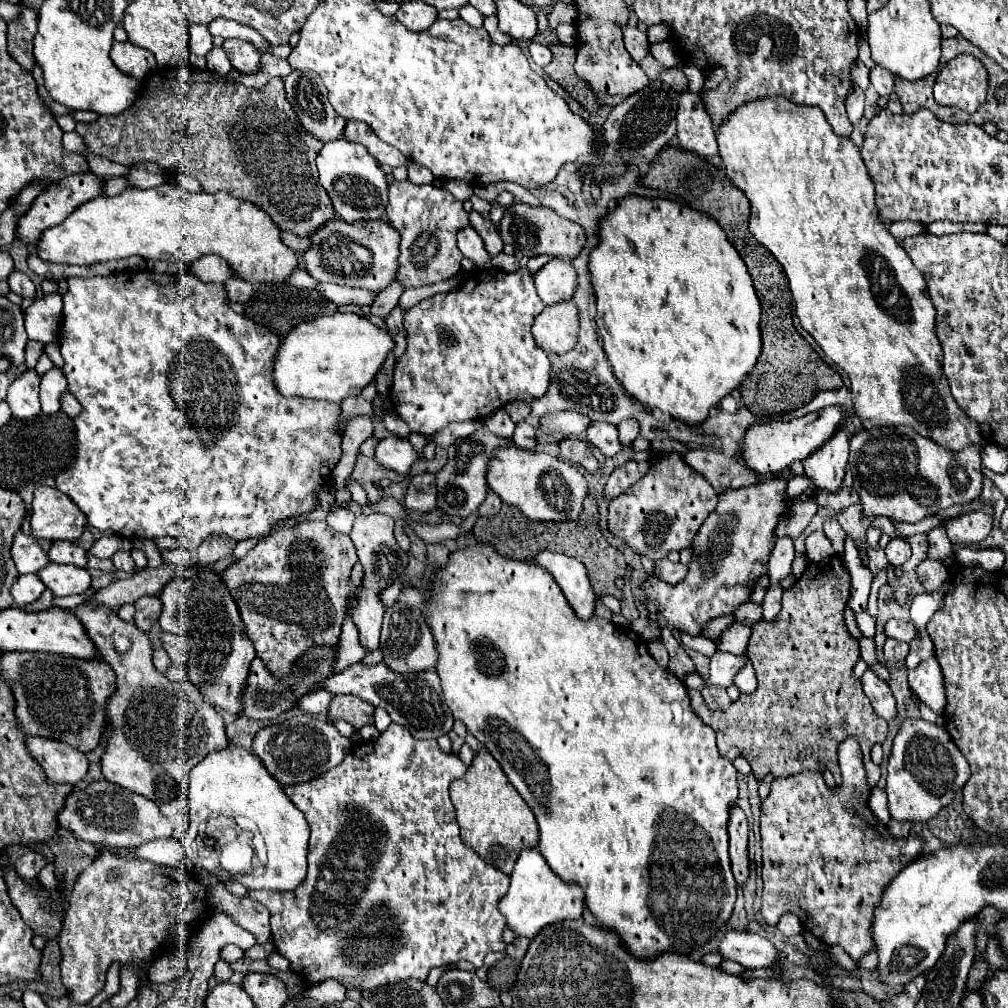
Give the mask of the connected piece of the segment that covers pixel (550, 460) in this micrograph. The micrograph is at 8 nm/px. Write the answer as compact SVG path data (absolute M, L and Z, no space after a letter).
M518 447L498 449L494 453L488 469L488 487L532 521L574 521L582 513L582 501L588 495L586 477L578 467L548 453Z

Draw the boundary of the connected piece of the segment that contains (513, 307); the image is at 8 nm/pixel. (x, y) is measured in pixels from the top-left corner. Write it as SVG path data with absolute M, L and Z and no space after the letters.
M474 269L458 289L432 295L404 311L408 345L406 353L396 361L390 401L400 419L410 425L410 431L428 437L444 429L448 423L486 419L494 409L512 401L542 397L548 389L552 363L544 349L534 341L530 327L544 307L528 269L518 269L514 273Z

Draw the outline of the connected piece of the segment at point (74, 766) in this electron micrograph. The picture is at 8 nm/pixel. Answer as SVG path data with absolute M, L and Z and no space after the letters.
M26 737L24 743L48 781L74 785L86 777L88 759L72 745L44 737Z

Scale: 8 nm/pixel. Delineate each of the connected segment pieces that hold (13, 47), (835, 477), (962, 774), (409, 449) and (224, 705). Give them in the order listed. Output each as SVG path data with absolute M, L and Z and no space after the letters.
M24 3L22 15L18 21L8 25L8 53L26 69L32 71L34 55L32 55L32 39L36 35L36 13L28 9Z
M840 427L838 433L832 435L832 441L826 441L812 457L804 459L806 477L820 489L828 493L836 493L842 487L844 471L848 463L848 435Z
M906 719L900 733L894 739L892 755L888 761L888 811L896 821L928 821L942 807L950 805L956 791L970 777L970 767L966 757L950 739L948 731L922 721L922 719Z
M392 435L392 437L382 439L378 443L376 459L386 469L392 469L396 473L406 475L408 469L412 467L412 463L418 459L418 451L412 447L412 443L408 439Z
M204 571L194 579L172 579L160 595L164 605L158 619L160 627L168 633L180 635L190 649L190 661L186 677L200 689L206 703L218 705L230 715L242 715L240 695L250 673L250 663L254 659L254 645L244 631L238 607L220 577L214 571Z

